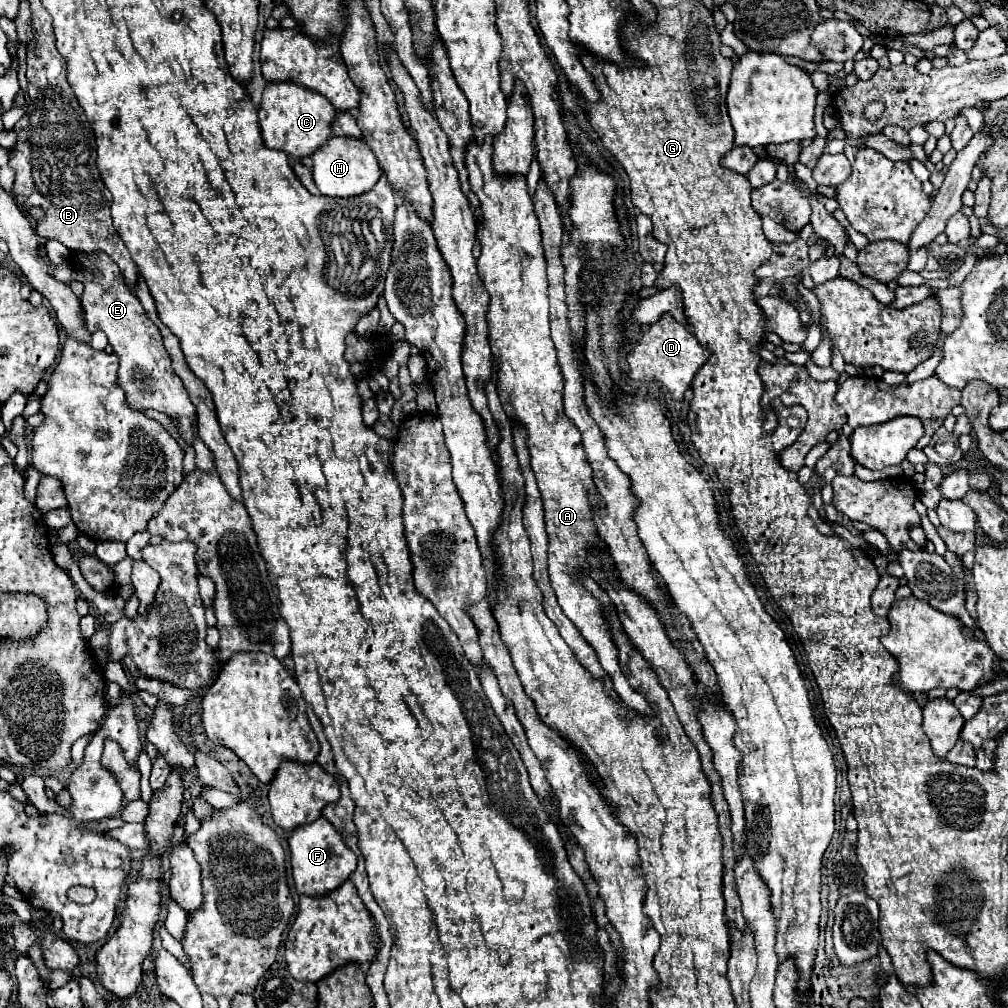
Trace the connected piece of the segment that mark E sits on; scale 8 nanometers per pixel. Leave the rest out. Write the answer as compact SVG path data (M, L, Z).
M78 251L76 255L84 257L78 261L78 267L80 267L80 273L84 275L84 293L80 299L86 313L86 327L92 333L104 331L108 335L108 341L120 359L118 385L126 391L128 407L132 407L134 411L156 409L166 413L168 417L178 421L182 439L188 445L192 445L194 425L196 425L196 407L188 399L182 379L172 369L172 361L168 351L162 345L158 327L150 323L146 311L142 311L138 297L126 285L124 275L104 251L96 251L92 255Z

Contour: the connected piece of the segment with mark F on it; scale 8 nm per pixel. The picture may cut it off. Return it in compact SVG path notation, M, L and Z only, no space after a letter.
M326 817L316 819L314 825L310 823L310 827L298 827L298 831L292 831L288 843L292 853L290 863L294 871L296 891L300 895L308 895L308 897L328 895L330 891L338 889L356 869L356 855L344 845L340 833Z

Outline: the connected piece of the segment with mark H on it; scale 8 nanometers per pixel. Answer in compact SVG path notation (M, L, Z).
M332 137L326 147L312 155L312 177L316 187L326 197L354 197L370 191L382 175L378 159L364 141L348 137Z

